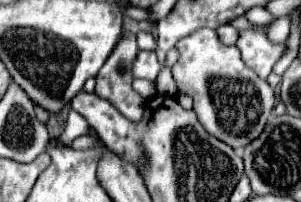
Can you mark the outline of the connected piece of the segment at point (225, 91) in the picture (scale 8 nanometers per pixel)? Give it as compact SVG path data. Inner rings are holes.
M200 29L180 39L176 47L180 59L172 67L172 75L178 89L194 99L194 111L200 123L230 147L244 149L264 129L274 107L274 89L244 65L236 47L222 45L212 29Z

